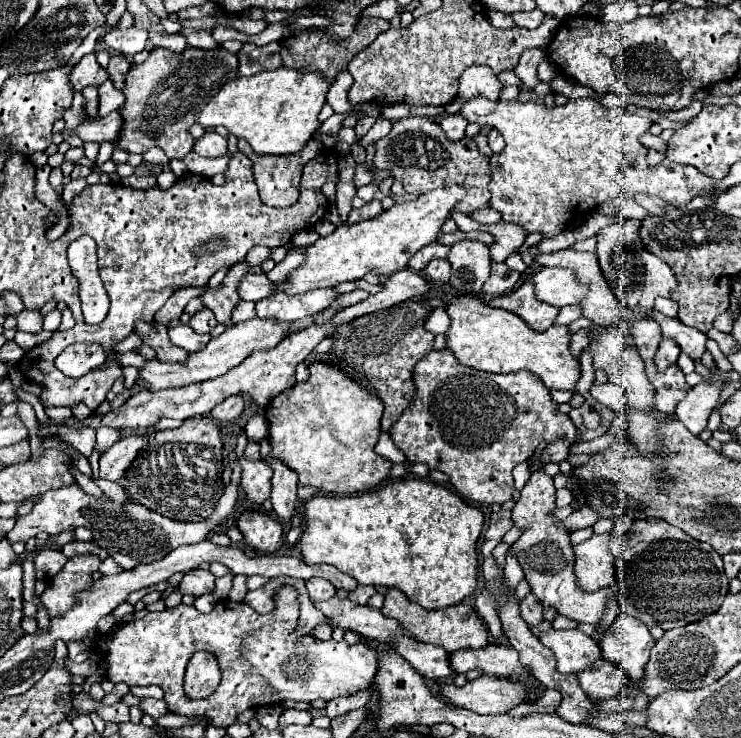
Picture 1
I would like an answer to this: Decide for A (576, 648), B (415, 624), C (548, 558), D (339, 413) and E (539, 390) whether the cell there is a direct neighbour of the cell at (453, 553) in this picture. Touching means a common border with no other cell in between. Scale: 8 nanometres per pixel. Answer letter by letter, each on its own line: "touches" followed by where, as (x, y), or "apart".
A: apart
B: touches (418, 604)
C: apart
D: touches (355, 493)
E: touches (463, 497)

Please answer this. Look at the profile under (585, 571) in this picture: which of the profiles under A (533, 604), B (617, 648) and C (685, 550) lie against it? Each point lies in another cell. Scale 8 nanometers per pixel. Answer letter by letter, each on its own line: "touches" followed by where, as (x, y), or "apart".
A: apart
B: apart
C: touches (614, 575)

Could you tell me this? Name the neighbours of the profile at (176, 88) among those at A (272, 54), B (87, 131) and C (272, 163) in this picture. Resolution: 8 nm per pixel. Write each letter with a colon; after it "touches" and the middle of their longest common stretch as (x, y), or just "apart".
A: touches (238, 64)
B: touches (121, 125)
C: apart

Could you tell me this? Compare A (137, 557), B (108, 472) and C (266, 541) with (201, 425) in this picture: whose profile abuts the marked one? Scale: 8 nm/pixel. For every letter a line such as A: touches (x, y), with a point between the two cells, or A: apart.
A: touches (179, 520)
B: touches (135, 456)
C: apart

